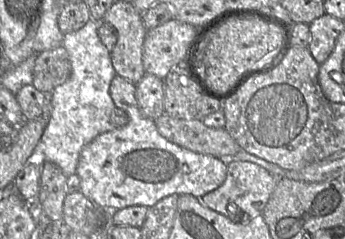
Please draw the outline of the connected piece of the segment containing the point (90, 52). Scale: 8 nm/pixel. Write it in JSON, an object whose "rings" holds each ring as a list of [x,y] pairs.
{"rings":[[[89,19],[77,31],[63,34],[61,45],[68,53],[70,74],[64,83],[56,86],[48,95],[50,116],[36,145],[43,152],[45,160],[59,166],[66,177],[76,173],[80,152],[87,143],[101,133],[118,128],[110,121],[115,105],[109,87],[116,73],[110,51],[99,40],[98,24]]]}

